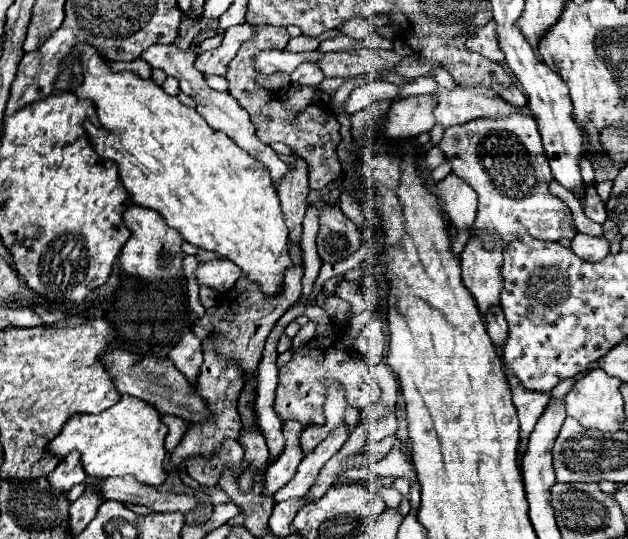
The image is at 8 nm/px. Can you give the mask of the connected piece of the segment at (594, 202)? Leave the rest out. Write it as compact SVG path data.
M588 186L588 192L586 192L586 200L584 200L584 214L598 222L598 224L604 224L606 220L606 210L604 210L604 204L600 200L600 196L596 194L596 188L594 186Z

